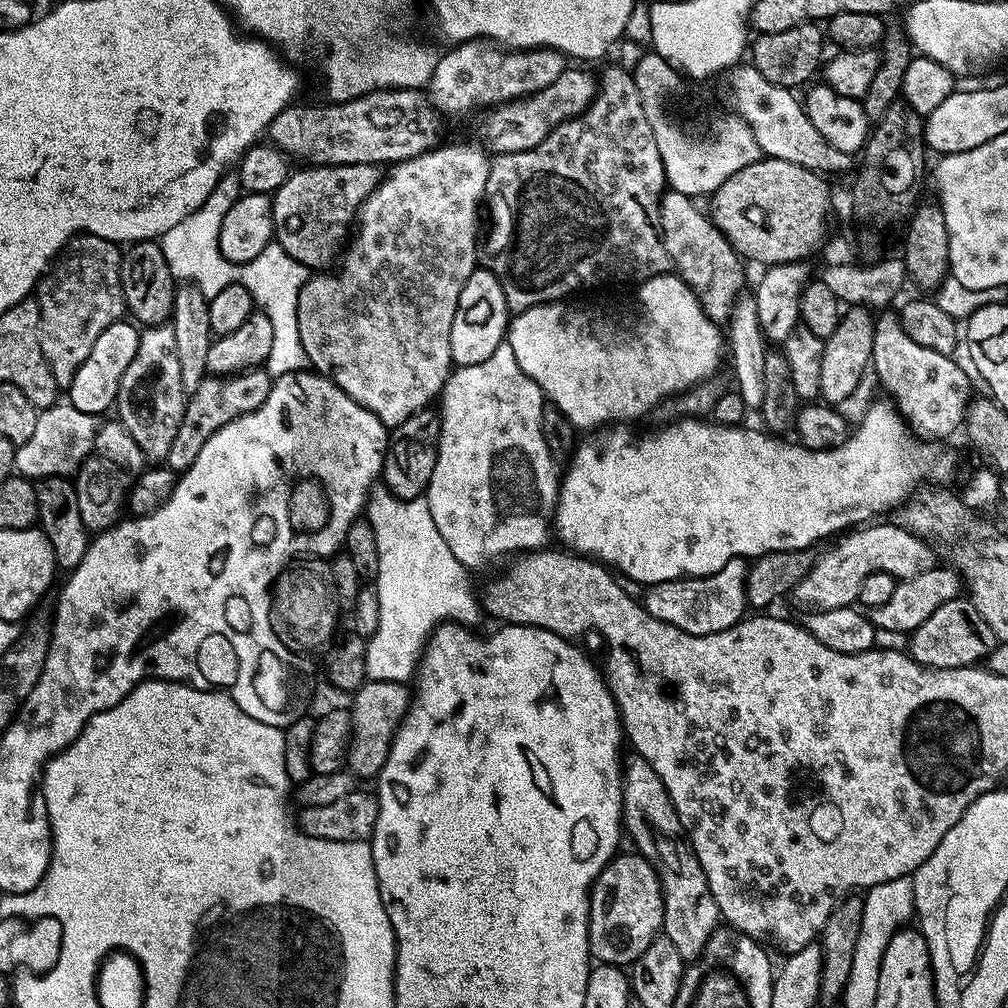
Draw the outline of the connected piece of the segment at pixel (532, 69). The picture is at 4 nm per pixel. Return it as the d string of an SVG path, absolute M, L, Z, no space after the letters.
M468 40L450 50L437 59L434 74L426 85L436 111L445 117L464 116L475 108L488 110L510 100L533 96L538 90L546 90L566 67L565 56L552 48L505 50L491 42Z

